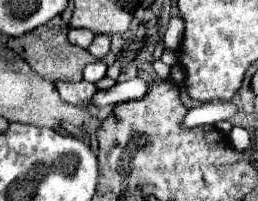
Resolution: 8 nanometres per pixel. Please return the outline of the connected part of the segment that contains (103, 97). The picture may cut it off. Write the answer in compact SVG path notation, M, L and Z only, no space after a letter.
M132 78L126 82L116 82L110 90L98 90L92 96L92 106L114 106L128 100L140 100L150 90L150 84L142 78Z

